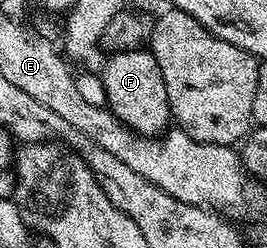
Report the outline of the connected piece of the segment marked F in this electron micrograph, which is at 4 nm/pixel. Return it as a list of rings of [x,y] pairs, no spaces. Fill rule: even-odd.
[[[148,50],[114,52],[110,61],[100,69],[106,91],[106,104],[115,119],[121,120],[131,132],[154,138],[167,131],[171,123],[170,103],[160,68]]]

